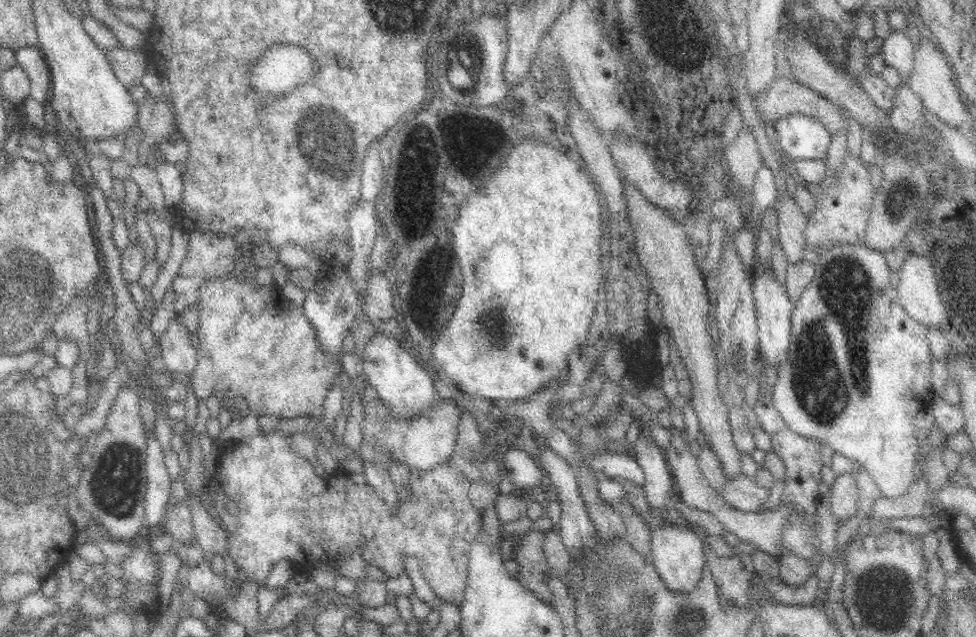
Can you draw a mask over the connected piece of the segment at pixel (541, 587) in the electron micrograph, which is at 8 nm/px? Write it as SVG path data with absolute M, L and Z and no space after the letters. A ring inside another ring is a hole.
M529 530L526 533L527 536L520 545L520 551L514 559L521 566L522 579L520 582L524 587L535 593L540 600L550 603L552 594L546 583L542 581L542 574L551 572L542 553L546 532Z

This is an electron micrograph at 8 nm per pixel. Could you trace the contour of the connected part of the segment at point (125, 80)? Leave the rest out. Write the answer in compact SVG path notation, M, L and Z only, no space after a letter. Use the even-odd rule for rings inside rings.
M120 46L105 53L116 80L124 89L140 86L146 74L146 62L141 50L132 51Z

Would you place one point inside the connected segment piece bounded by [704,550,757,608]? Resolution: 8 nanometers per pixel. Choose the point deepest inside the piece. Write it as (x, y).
(731, 575)

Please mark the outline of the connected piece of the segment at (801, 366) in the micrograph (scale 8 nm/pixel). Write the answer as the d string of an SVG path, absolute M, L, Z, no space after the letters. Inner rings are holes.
M862 242L860 244L842 243L821 252L818 262L815 264L814 278L804 289L796 304L792 305L788 348L786 348L784 360L778 367L778 378L773 390L774 407L790 429L800 436L816 439L821 444L828 444L835 453L842 454L850 461L855 462L857 468L864 468L864 471L871 476L872 481L879 485L880 493L887 498L903 496L916 480L915 465L920 442L915 435L914 418L920 411L927 411L932 403L932 397L930 397L932 393L928 391L928 388L931 386L930 370L935 364L926 338L926 327L916 322L904 310L895 286L890 283L891 273L886 264L884 253L868 248Z

